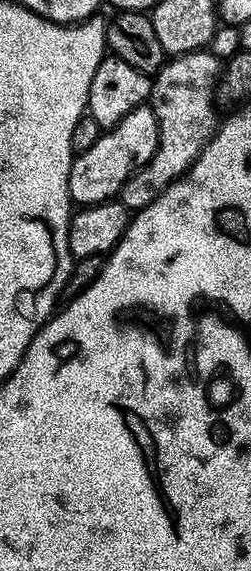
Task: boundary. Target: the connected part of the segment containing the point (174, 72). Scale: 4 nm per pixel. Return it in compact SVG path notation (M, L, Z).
M209 49L193 51L187 55L167 58L162 67L152 75L148 106L158 118L158 148L148 161L118 191L117 202L122 203L131 213L143 211L168 185L189 171L198 160L204 145L214 136L220 123L216 110L214 91L217 89L219 75L224 70L223 60L216 58Z

